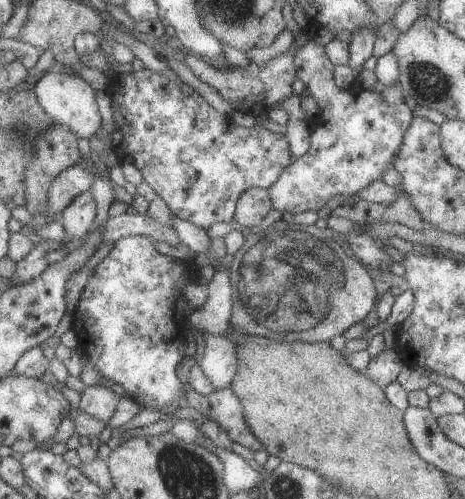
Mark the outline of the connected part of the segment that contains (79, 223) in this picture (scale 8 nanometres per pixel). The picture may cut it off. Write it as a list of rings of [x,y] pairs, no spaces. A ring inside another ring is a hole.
[[[90,190],[76,197],[74,202],[64,209],[62,215],[67,237],[72,241],[84,237],[90,231],[92,223],[96,221],[96,215],[98,215],[96,211],[98,211],[98,205]]]

